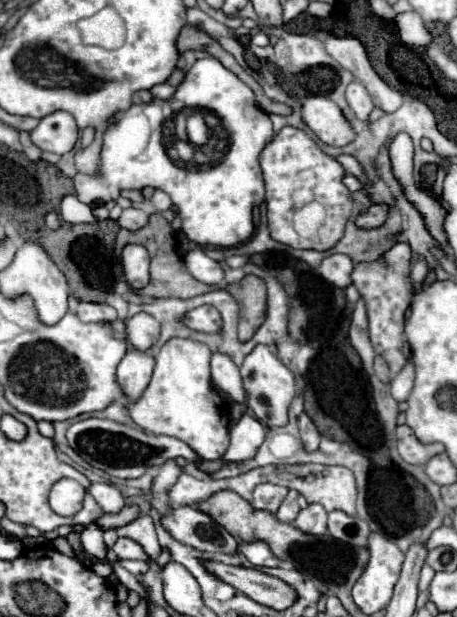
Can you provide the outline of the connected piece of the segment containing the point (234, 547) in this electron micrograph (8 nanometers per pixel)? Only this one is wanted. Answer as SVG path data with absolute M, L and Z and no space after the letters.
M178 507L172 515L162 519L164 527L184 545L190 545L202 553L238 553L238 541L222 529L210 515L196 507Z

